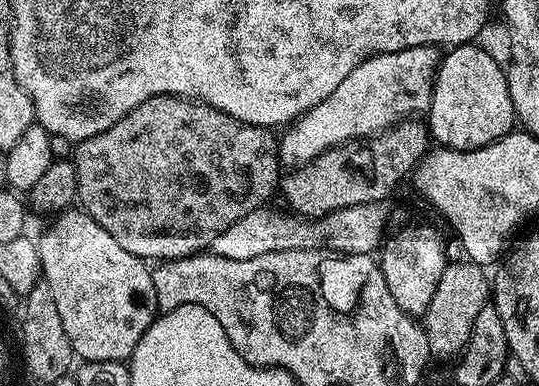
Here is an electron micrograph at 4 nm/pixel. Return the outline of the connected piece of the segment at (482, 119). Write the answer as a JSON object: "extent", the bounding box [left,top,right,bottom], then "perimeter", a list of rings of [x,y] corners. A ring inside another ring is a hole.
{"extent":[425,43,517,152],"perimeter":[[[479,43],[448,48],[435,72],[431,108],[426,110],[425,124],[436,146],[459,152],[483,148],[512,132],[517,118],[504,66],[499,66],[494,55],[486,53]]]}

